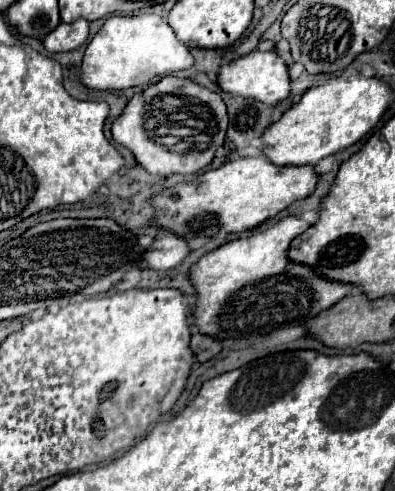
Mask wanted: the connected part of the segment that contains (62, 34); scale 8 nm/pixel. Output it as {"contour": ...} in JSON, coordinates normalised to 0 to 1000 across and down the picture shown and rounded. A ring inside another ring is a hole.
{"contour":[[[200,37],[180,49],[149,49],[129,69],[114,73],[109,94],[124,106],[180,106],[195,102],[225,77],[225,45]]]}

